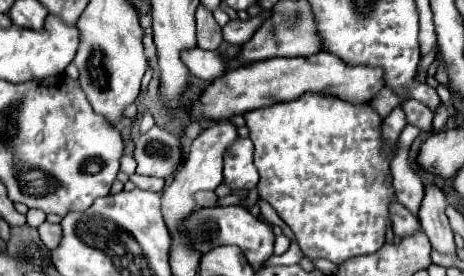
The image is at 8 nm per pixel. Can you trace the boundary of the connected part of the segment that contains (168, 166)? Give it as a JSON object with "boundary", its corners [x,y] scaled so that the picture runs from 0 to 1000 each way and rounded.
{"boundary":[[[332,453],[297,496],[289,525],[289,576],[297,591],[297,634],[332,634],[353,649],[392,591],[388,504]]]}

